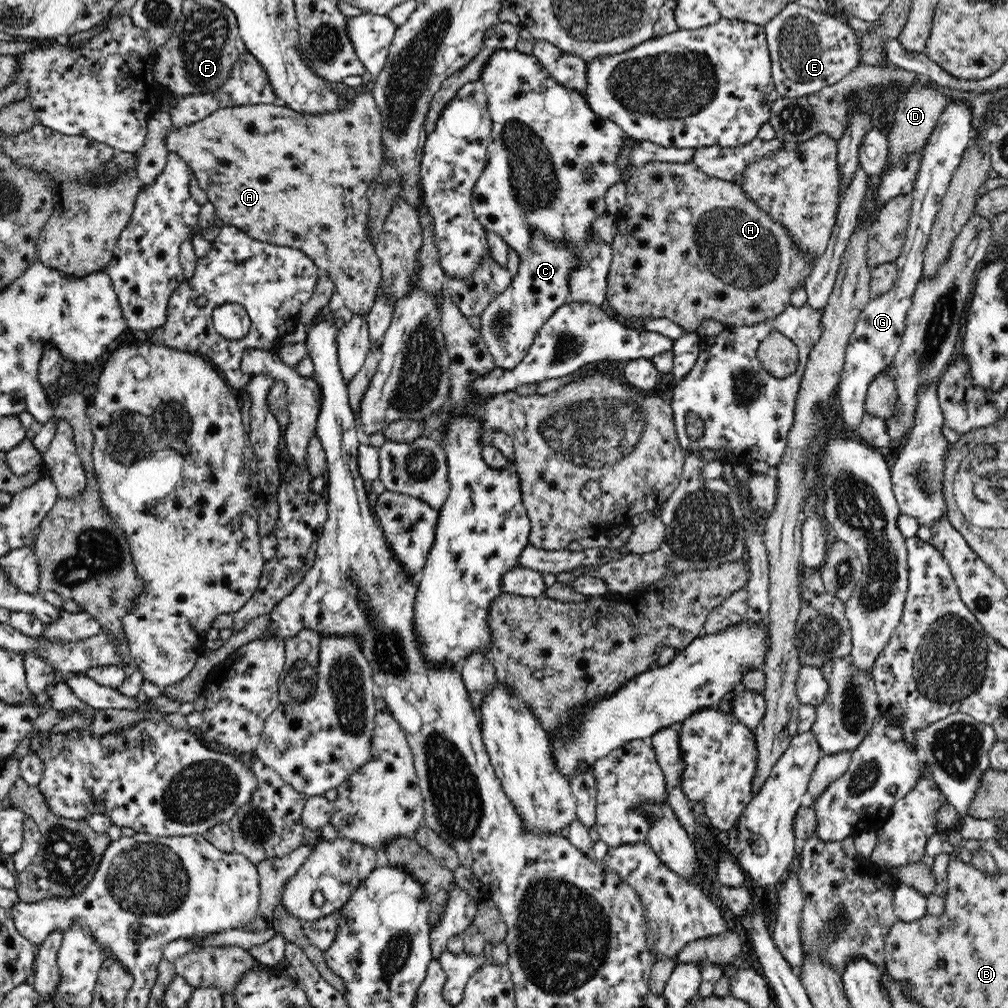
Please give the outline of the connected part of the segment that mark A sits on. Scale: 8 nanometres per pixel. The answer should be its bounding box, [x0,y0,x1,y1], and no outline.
[167,90,386,318]

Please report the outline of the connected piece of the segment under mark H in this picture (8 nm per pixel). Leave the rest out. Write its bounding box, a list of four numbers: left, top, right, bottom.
[605,161,816,333]

